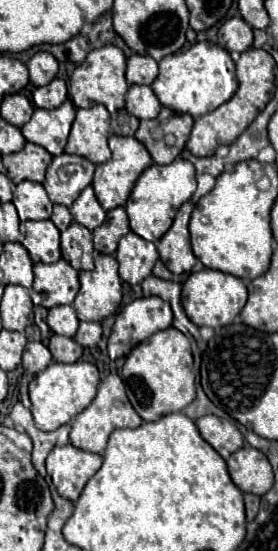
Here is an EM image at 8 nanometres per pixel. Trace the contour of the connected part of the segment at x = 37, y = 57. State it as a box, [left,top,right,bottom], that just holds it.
[28,52,58,86]

